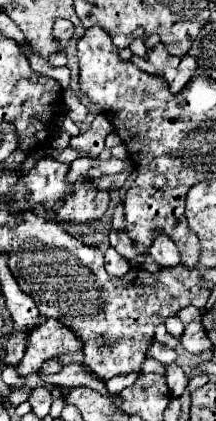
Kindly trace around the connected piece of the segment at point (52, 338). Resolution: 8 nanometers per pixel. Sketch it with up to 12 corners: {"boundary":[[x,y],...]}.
{"boundary":[[48,318],[32,330],[20,376],[46,360],[80,352],[84,342],[68,326]]}

